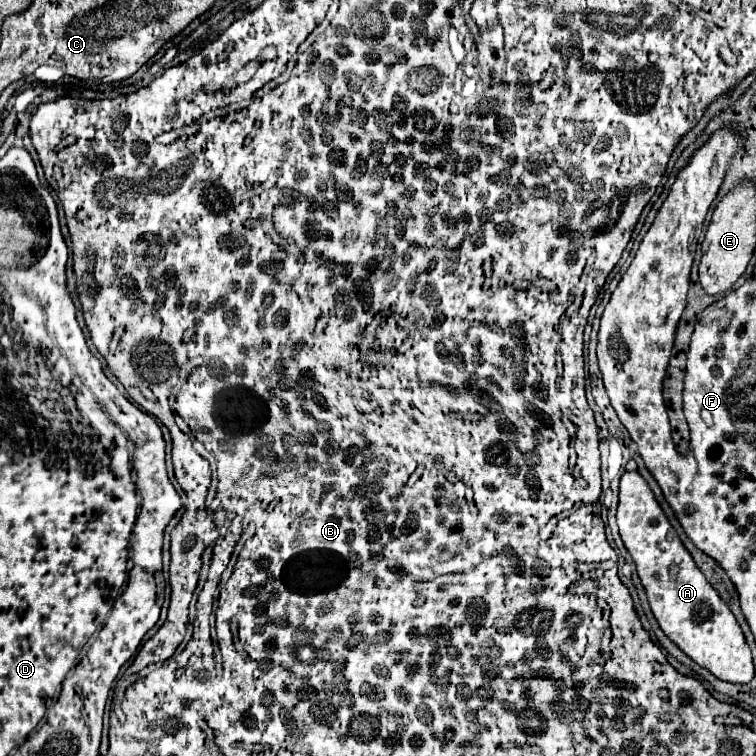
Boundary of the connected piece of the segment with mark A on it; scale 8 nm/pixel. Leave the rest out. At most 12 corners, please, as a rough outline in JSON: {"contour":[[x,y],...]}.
{"contour":[[638,471],[616,519],[664,635],[748,683],[738,621]]}

